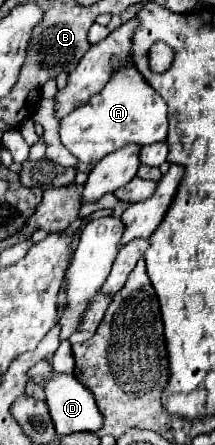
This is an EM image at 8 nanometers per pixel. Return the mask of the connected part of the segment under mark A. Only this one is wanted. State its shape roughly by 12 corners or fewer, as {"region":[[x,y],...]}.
{"region":[[135,68],[60,120],[79,162],[165,140],[167,104]]}

